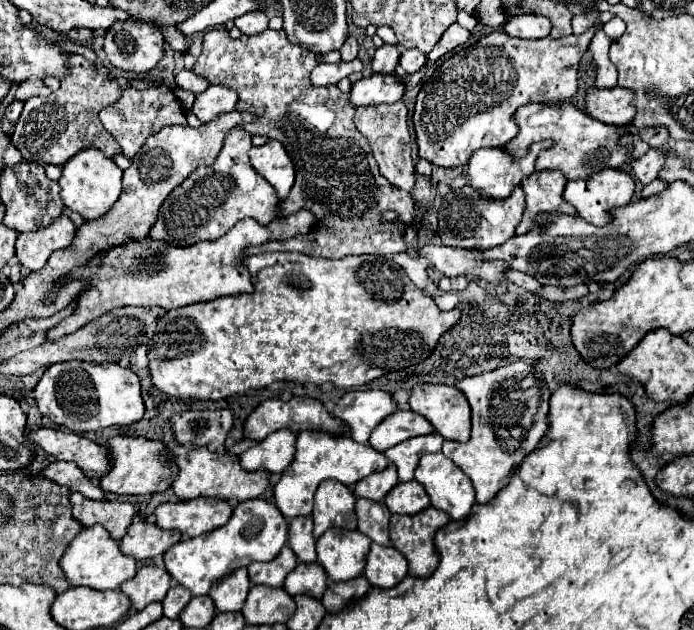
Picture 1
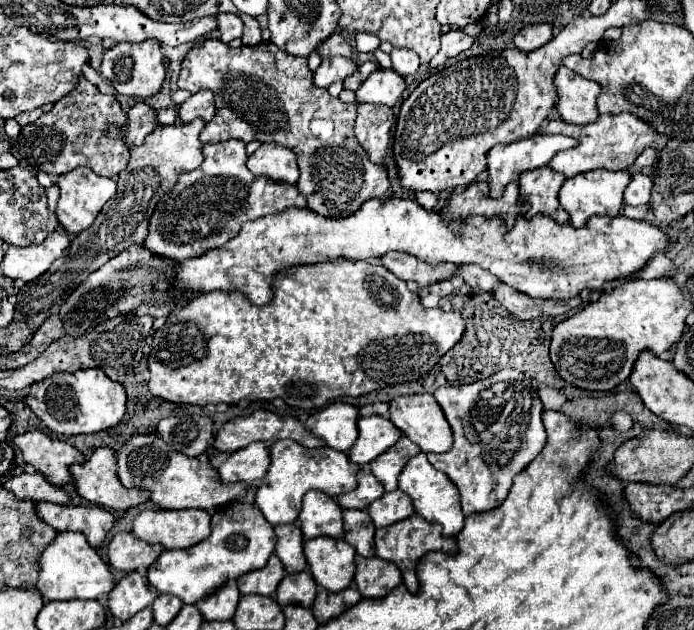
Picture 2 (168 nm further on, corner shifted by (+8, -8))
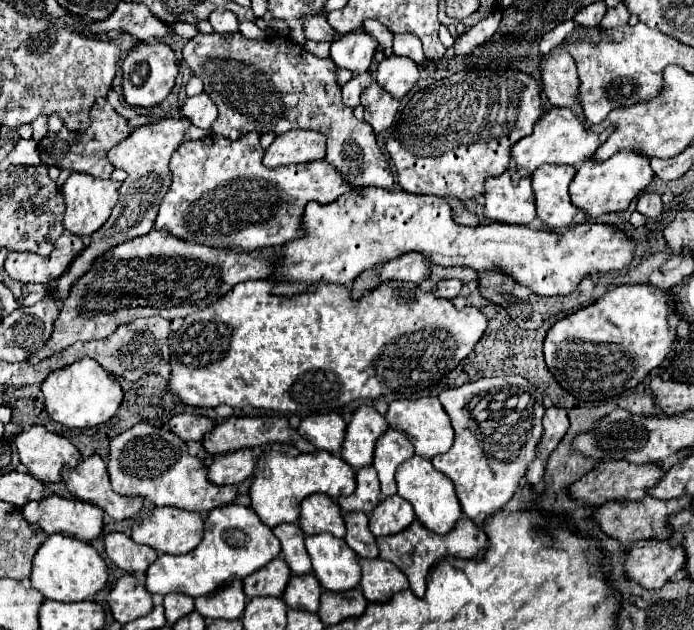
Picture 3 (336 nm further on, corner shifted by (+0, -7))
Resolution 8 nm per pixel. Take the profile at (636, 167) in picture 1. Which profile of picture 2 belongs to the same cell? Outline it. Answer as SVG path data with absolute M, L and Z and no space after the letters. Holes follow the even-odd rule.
M636 173L624 191L624 205L632 205L632 207L648 205L650 191L652 191L652 179L644 173Z

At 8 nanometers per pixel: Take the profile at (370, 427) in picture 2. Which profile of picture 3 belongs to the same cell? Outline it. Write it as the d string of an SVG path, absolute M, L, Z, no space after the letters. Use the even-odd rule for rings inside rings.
M360 406L346 428L342 458L356 470L370 466L374 456L374 446L386 430L390 430L390 424L382 414L378 414L370 406Z

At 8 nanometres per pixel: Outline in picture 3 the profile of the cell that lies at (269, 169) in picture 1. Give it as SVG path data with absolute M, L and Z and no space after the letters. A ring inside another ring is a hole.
M290 130L270 144L264 154L264 166L278 168L286 164L310 164L326 154L326 138L314 130Z

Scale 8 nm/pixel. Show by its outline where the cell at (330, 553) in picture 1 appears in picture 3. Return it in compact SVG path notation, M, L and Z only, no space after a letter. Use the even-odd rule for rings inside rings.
M332 534L306 536L306 550L312 558L316 578L326 590L346 592L358 586L360 562L342 538L334 538Z

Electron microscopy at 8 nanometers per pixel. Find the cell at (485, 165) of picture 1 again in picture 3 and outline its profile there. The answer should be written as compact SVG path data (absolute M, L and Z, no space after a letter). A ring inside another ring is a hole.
M554 108L548 110L540 122L534 126L534 132L522 140L518 140L510 152L512 152L512 162L516 164L516 172L514 172L514 180L518 180L520 176L530 176L538 166L542 164L580 164L586 158L590 158L596 148L606 142L606 138L610 136L610 128L602 134L590 134L588 128L576 118L576 114L568 108Z

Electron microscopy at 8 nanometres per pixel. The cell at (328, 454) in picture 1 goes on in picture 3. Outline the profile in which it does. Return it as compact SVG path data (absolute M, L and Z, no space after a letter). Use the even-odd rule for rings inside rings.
M272 444L268 450L262 450L258 458L258 466L250 488L250 506L270 528L284 522L296 522L300 516L300 502L314 492L322 492L332 498L354 494L354 474L356 470L348 462L326 450L304 454L294 446Z

